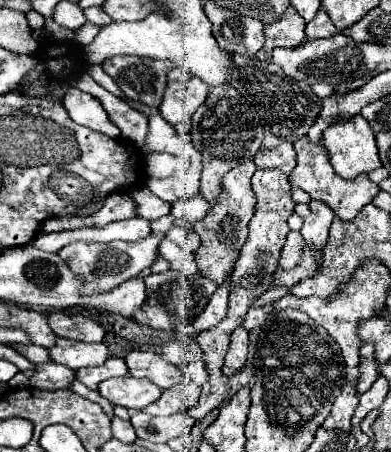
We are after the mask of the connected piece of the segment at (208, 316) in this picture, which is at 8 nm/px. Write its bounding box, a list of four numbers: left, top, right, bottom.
[192,273,230,331]

